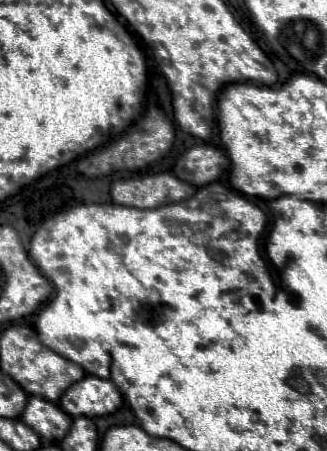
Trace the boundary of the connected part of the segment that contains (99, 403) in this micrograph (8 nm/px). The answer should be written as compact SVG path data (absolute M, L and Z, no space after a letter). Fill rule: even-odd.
M86 375L82 381L68 387L66 395L60 399L60 407L72 415L100 417L114 413L122 403L122 395L116 385L108 379L100 379L96 375Z

